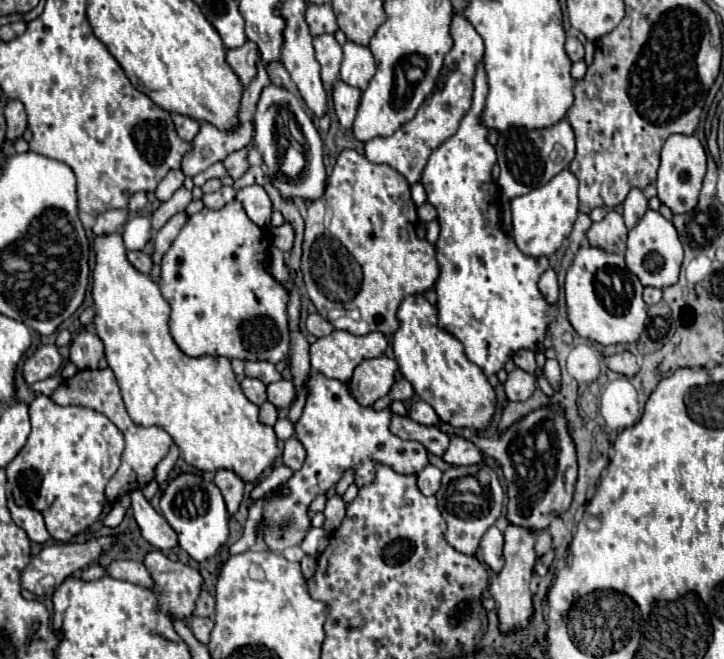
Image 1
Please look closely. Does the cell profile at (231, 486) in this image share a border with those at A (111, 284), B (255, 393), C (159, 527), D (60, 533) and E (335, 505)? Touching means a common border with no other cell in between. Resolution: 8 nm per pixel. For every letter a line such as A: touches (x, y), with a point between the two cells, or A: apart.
A: touches (233, 471)
B: apart
C: apart
D: apart
E: apart

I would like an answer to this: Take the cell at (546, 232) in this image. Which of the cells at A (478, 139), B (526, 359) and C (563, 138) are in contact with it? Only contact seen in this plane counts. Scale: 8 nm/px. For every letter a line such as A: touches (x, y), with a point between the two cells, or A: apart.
A: touches (522, 251)
B: apart
C: touches (540, 185)

